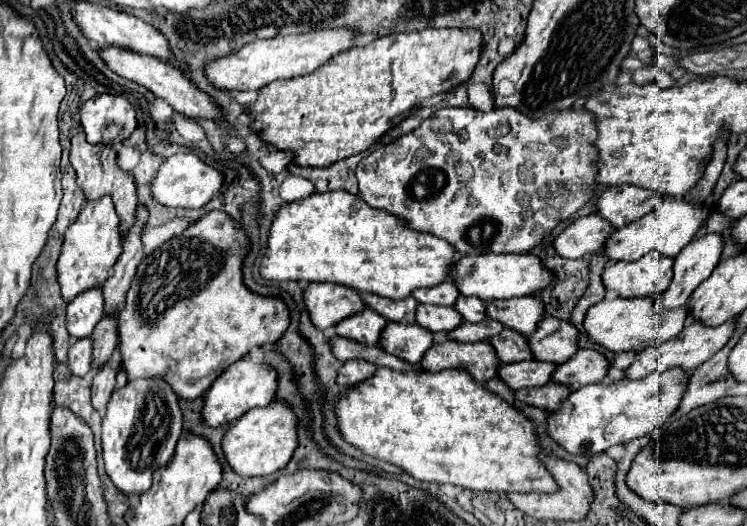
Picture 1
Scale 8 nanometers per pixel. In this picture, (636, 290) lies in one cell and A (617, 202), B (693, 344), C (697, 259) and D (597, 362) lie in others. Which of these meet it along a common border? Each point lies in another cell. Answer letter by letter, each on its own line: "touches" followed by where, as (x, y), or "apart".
A: apart
B: apart
C: touches (671, 278)
D: apart

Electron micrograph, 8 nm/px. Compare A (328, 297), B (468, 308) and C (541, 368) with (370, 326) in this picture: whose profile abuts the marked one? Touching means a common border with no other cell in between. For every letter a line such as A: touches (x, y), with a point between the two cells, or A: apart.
A: touches (347, 316)
B: apart
C: apart

